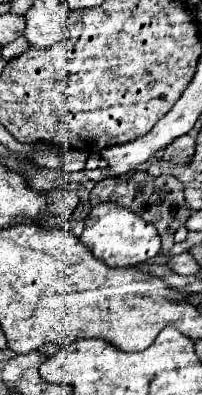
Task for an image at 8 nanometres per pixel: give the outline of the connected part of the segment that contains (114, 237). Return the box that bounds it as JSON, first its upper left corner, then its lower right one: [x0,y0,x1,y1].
[80,204,160,268]

